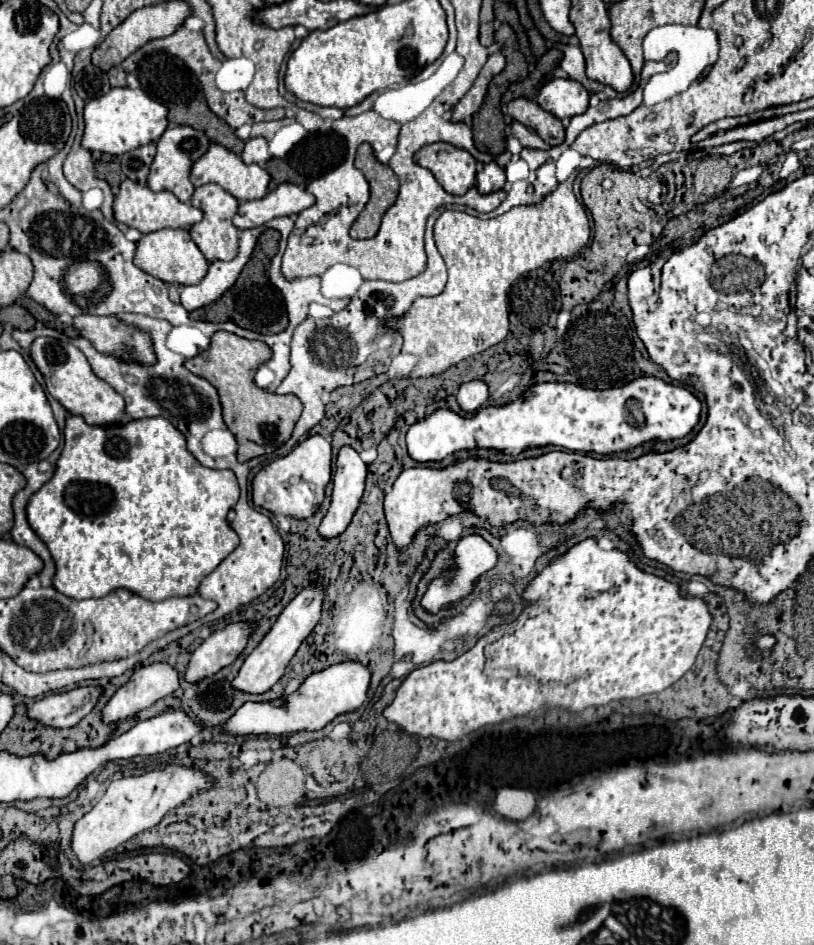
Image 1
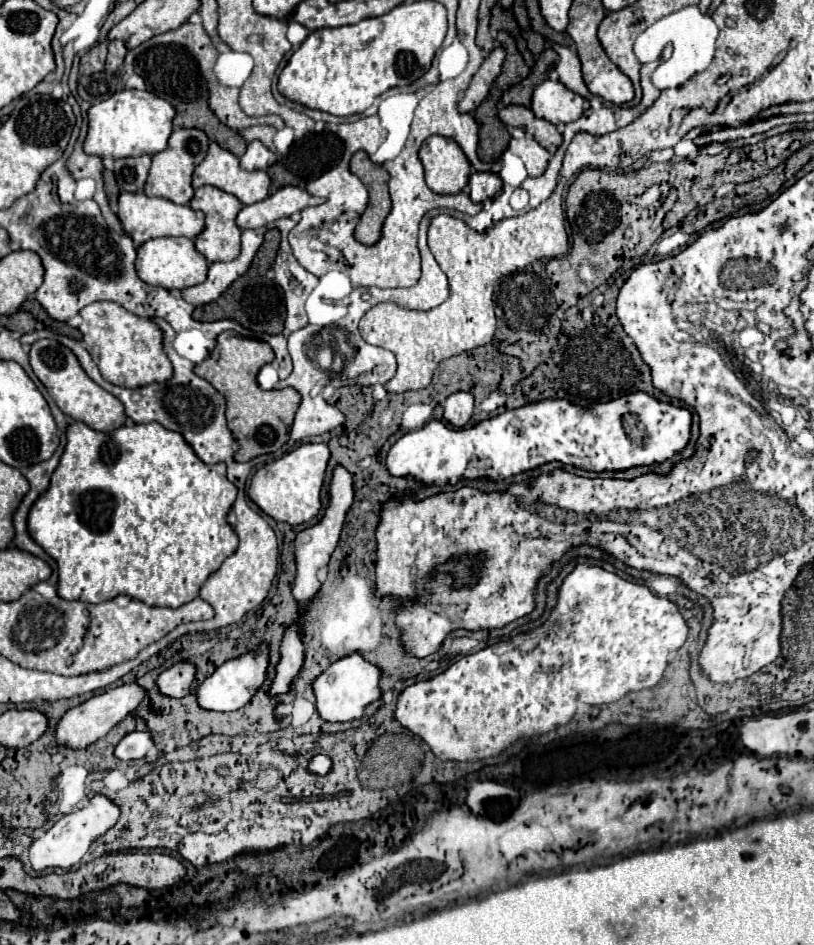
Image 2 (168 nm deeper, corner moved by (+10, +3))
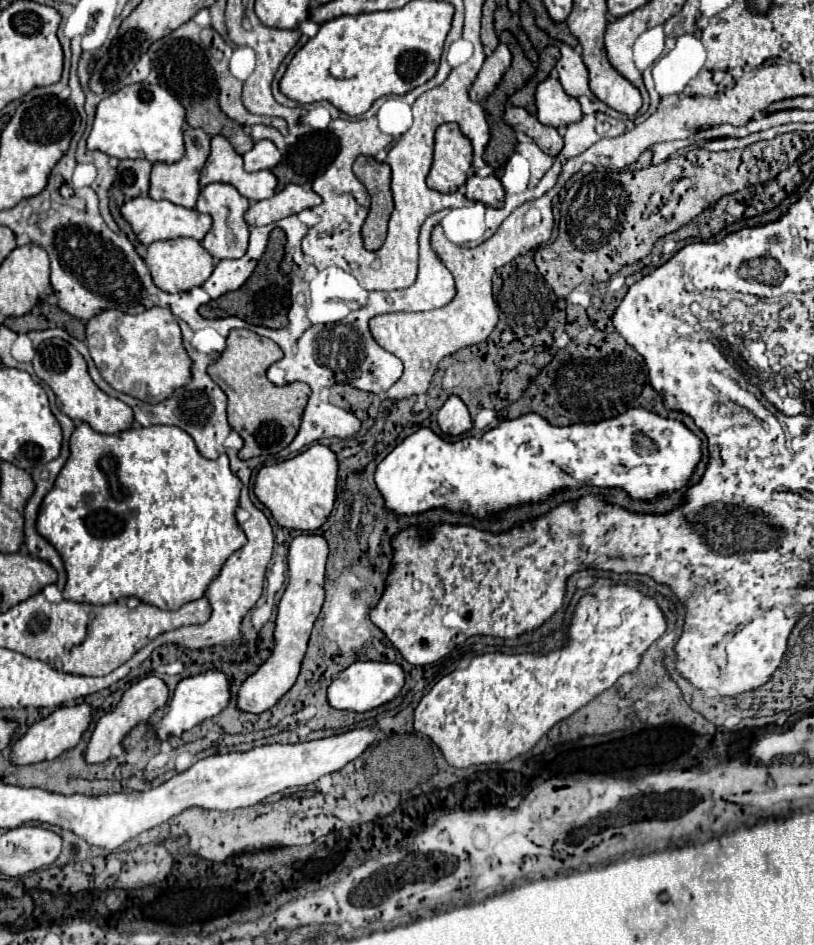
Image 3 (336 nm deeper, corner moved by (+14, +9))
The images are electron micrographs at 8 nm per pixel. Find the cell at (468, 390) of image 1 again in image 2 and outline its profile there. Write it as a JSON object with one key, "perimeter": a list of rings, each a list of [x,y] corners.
{"perimeter":[[[464,391],[450,395],[444,403],[444,419],[458,429],[470,421],[472,411],[474,411],[474,399],[470,393]]]}

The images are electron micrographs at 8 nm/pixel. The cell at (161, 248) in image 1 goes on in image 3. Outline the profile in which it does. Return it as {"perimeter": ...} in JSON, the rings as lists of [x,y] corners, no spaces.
{"perimeter":[[[168,239],[168,241],[152,243],[148,245],[144,261],[150,269],[154,285],[168,293],[182,293],[188,291],[190,287],[202,285],[214,269],[212,255],[196,239]]]}

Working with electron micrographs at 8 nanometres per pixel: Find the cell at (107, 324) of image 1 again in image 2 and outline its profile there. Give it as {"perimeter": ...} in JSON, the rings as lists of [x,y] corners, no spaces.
{"perimeter":[[[112,301],[92,303],[82,309],[80,317],[82,325],[78,329],[82,333],[82,341],[106,381],[136,389],[172,379],[172,363],[162,347],[164,333],[154,319],[138,317]]]}

